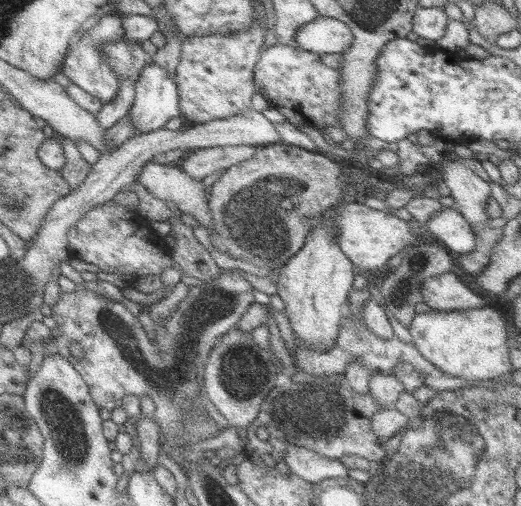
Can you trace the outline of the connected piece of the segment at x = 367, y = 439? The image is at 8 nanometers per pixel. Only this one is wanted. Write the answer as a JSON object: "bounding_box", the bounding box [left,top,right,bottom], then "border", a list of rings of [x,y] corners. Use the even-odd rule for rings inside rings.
{"bounding_box":[243,382,386,468],"border":[[[288,382],[281,386],[273,386],[269,393],[263,398],[263,401],[259,404],[255,419],[250,423],[250,427],[247,427],[247,443],[243,448],[243,454],[246,456],[246,459],[254,463],[255,465],[262,465],[262,467],[271,467],[274,468],[275,464],[279,461],[282,461],[284,453],[286,452],[286,447],[284,445],[298,445],[299,447],[306,447],[309,451],[314,451],[327,459],[338,460],[342,455],[351,454],[352,456],[362,457],[367,461],[376,461],[378,462],[384,454],[384,449],[386,446],[386,440],[381,437],[373,435],[373,432],[370,430],[369,422],[370,417],[377,410],[380,410],[382,407],[378,406],[378,403],[374,401],[374,398],[371,397],[368,393],[355,393],[352,389],[345,389],[342,385],[335,387],[328,387],[326,385],[317,385],[315,382],[304,383],[301,382]]]}

